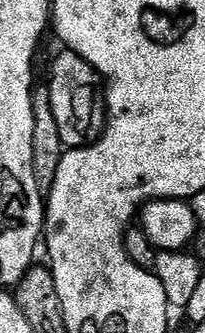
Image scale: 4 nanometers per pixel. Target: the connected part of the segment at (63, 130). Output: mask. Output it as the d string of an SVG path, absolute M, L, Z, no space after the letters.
M69 50L62 53L50 64L50 81L48 81L52 98L52 114L56 114L56 126L60 126L60 138L67 149L83 148L94 144L106 129L106 94L104 81L94 67L80 54Z

